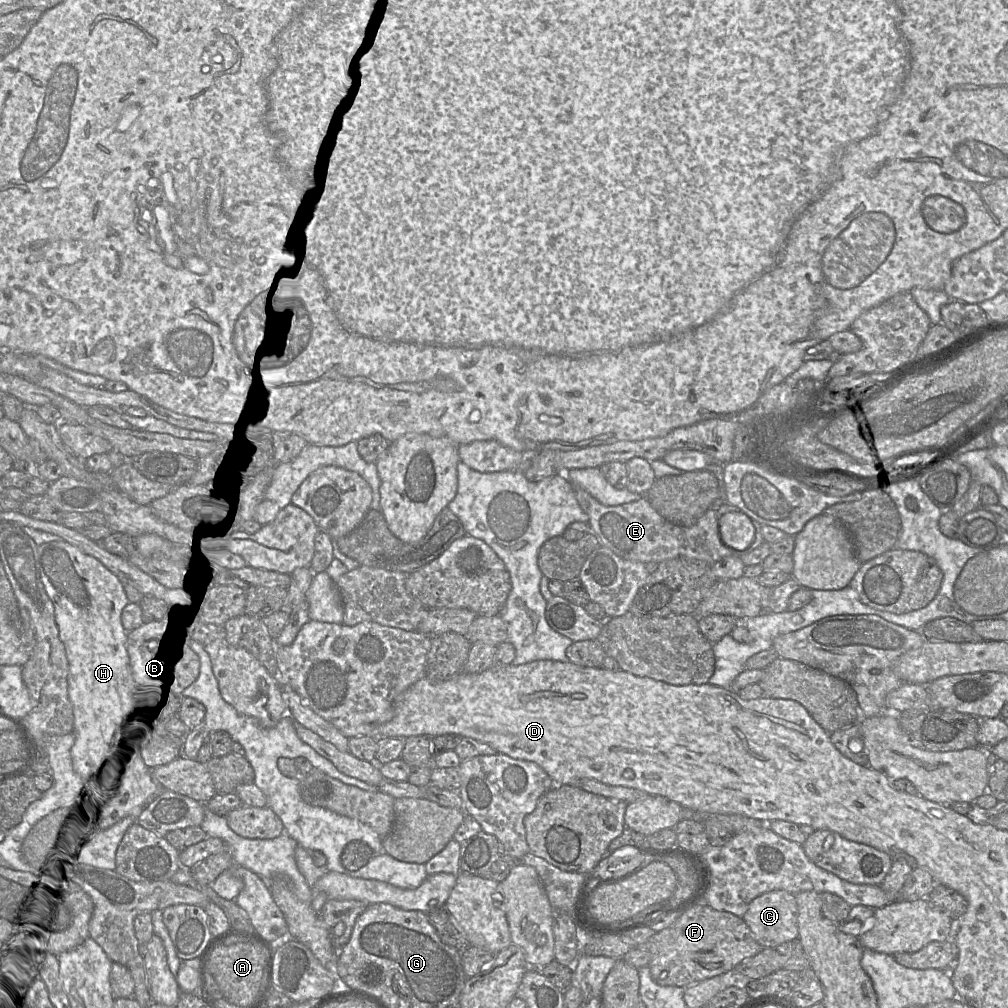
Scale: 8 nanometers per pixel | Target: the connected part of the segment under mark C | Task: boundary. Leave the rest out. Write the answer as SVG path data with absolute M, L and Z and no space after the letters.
M772 890L756 897L742 919L763 948L798 939L795 895L785 890Z

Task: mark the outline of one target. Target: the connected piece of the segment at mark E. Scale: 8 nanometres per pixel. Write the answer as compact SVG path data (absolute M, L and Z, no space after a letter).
M573 484L573 489L581 508L589 515L591 531L599 538L602 546L609 548L623 559L646 564L686 557L712 565L727 556L742 557L747 554L747 549L737 551L722 542L719 534L721 516L717 515L716 507L707 510L693 525L683 526L664 518L647 498L616 506L605 506L582 487Z

